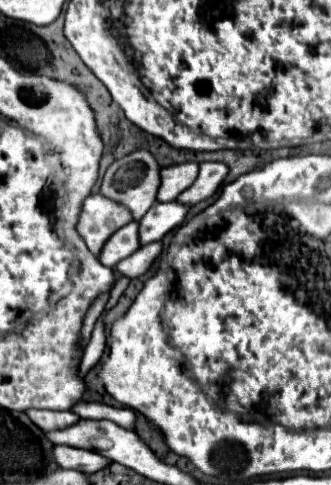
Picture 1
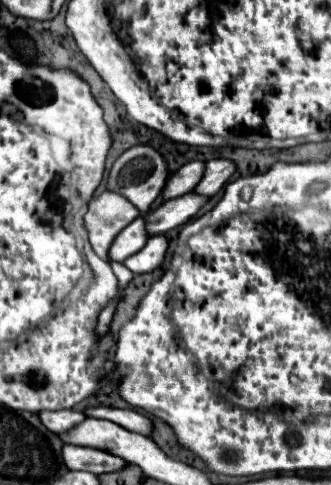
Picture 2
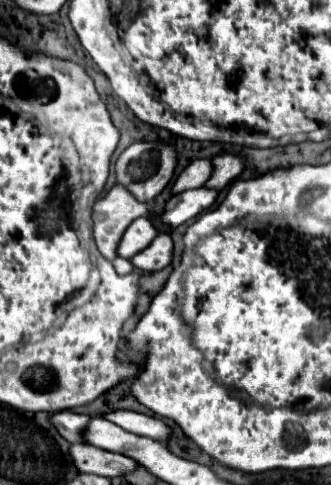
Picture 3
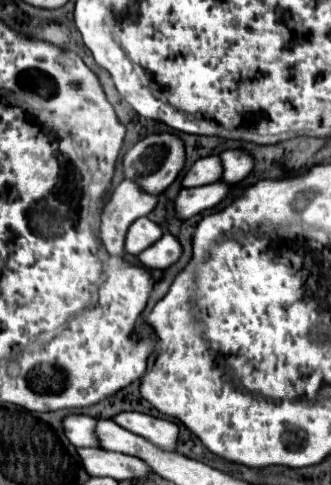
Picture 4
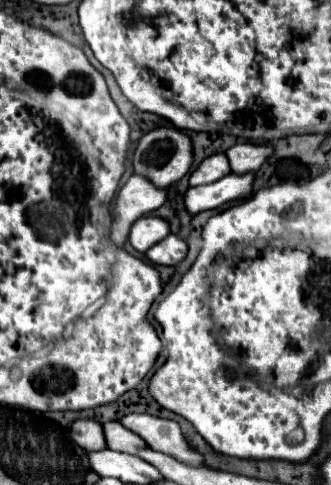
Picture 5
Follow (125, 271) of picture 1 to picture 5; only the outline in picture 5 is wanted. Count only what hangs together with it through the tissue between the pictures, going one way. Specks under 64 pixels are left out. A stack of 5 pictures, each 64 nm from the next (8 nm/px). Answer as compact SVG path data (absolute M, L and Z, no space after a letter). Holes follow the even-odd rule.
M168 234L164 240L144 252L146 260L154 266L176 266L186 256L186 242L176 234Z

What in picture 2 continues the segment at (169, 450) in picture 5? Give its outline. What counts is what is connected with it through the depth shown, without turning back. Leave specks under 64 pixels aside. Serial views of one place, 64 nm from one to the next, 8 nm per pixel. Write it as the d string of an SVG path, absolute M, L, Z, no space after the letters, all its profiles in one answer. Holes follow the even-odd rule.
M96 406L96 408L86 408L84 414L90 418L108 418L110 422L116 422L118 426L132 430L132 432L138 432L138 434L144 434L144 436L148 436L152 432L152 422L132 408L120 410L120 408Z

